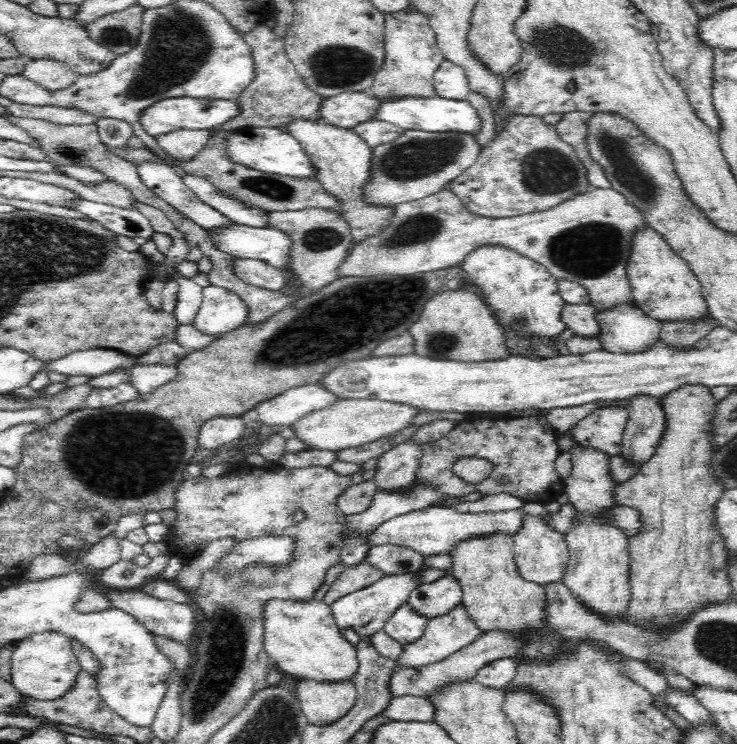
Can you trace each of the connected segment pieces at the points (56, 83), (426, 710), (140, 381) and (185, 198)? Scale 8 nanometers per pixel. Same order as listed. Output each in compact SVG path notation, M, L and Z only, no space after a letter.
M31 59L21 74L48 91L64 90L72 86L79 75L66 63L52 59Z
M394 696L381 716L392 721L434 722L434 714L436 714L434 704L426 697Z
M141 364L131 368L130 383L139 393L148 394L172 380L177 373L175 366Z
M140 161L140 164L135 164L135 166L146 187L206 232L208 230L214 232L222 226L230 226L230 223L234 223L220 211L196 197L196 193L185 186L183 178L176 175L170 166L163 162L157 164L156 161Z

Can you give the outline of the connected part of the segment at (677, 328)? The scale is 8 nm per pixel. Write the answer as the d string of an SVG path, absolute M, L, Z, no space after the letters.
M711 315L702 321L662 321L659 340L671 344L675 350L688 350L688 348L694 348L696 342L700 342L710 330L714 330L718 325L718 321Z

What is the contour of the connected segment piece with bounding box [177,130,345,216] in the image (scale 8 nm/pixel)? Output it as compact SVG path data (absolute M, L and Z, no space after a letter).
M228 130L211 132L210 139L204 148L188 163L180 163L178 160L179 166L187 174L208 180L220 192L226 192L226 194L236 197L240 202L250 203L252 206L266 212L320 208L324 209L324 211L334 211L344 216L345 213L341 210L341 202L331 197L331 194L325 190L323 184L318 180L264 173L261 170L254 170L242 164L232 163L232 160L225 155L225 150L223 149L225 147L223 146L223 138L228 133Z

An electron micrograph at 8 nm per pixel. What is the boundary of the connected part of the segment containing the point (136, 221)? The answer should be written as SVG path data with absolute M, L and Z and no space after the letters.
M85 199L74 202L75 211L78 211L89 219L100 222L103 226L114 232L136 240L141 238L148 241L154 234L151 222L138 210L124 210L118 206L91 202Z

